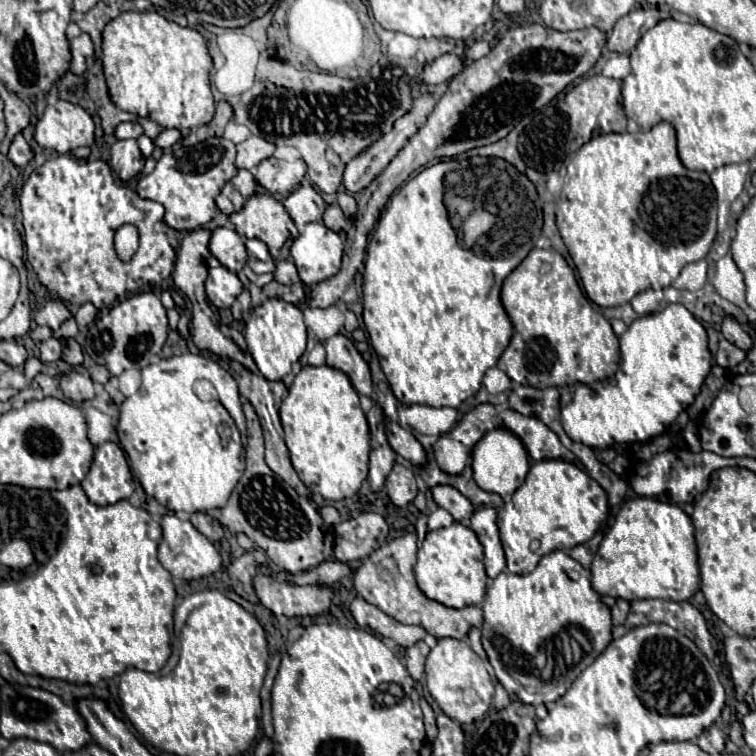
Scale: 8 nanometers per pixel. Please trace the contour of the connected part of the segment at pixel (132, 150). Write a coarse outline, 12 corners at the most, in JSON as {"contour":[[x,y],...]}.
{"contour":[[136,139],[116,141],[110,167],[122,181],[140,175],[144,157]]}

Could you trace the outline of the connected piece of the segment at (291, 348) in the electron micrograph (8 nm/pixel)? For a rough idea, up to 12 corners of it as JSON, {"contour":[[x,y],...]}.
{"contour":[[268,299],[244,329],[248,353],[280,381],[306,349],[298,305]]}

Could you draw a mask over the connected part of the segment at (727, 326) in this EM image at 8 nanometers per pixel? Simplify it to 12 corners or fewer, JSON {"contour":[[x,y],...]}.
{"contour":[[724,317],[722,335],[748,351],[752,337],[734,317]]}

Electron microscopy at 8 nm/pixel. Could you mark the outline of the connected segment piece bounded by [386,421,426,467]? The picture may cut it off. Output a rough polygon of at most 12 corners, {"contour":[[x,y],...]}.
{"contour":[[386,421],[390,447],[412,463],[426,465],[426,451],[412,431]]}

